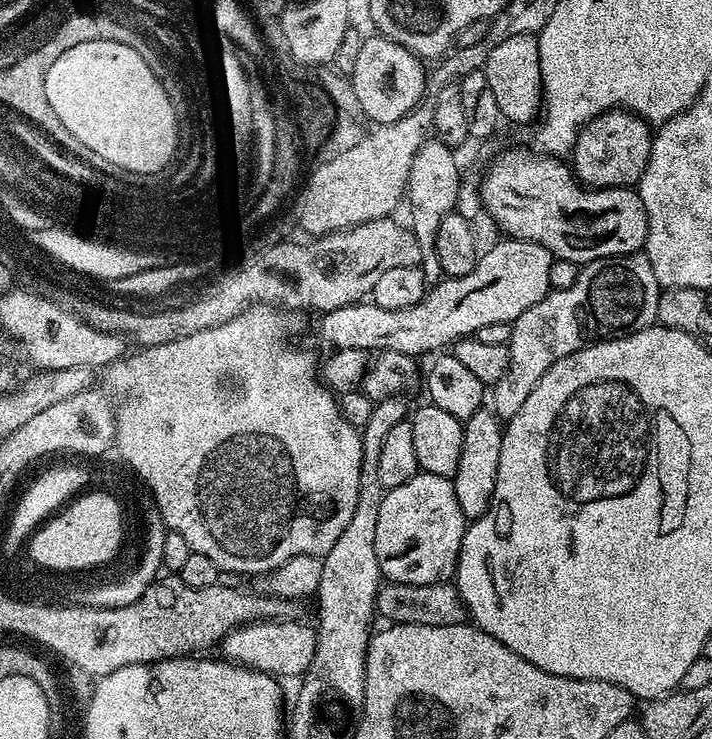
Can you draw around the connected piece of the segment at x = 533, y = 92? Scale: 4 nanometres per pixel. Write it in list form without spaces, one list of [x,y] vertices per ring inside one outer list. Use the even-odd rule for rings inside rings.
[[[517,34],[499,43],[490,51],[489,60],[482,70],[486,74],[486,82],[490,82],[490,90],[494,90],[501,117],[507,123],[509,120],[512,124],[524,124],[532,115],[535,117],[541,111],[544,87],[540,69],[540,42],[535,35]]]

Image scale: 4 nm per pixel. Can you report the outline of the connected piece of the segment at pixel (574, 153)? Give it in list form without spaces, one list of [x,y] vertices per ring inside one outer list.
[[[614,108],[594,118],[578,134],[576,144],[570,153],[570,167],[581,184],[590,188],[630,188],[639,185],[642,174],[646,170],[646,162],[650,162],[650,150],[654,132],[647,120],[634,112],[625,112],[623,108]]]

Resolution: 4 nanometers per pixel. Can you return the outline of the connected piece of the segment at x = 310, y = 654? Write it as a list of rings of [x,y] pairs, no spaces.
[[[299,619],[259,620],[257,624],[247,624],[235,628],[224,637],[223,655],[234,664],[243,664],[246,668],[254,668],[265,672],[267,676],[285,678],[284,676],[303,677],[310,662],[314,662],[316,653],[316,630],[311,623],[299,624]]]

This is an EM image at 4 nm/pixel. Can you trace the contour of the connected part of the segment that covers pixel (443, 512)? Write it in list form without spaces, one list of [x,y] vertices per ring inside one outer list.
[[[417,471],[416,475],[410,477],[410,479],[402,486],[387,489],[384,494],[382,507],[378,509],[378,526],[374,530],[374,554],[378,554],[378,566],[380,567],[381,577],[383,577],[385,581],[393,584],[409,584],[410,586],[443,584],[451,581],[456,574],[456,563],[458,562],[458,554],[460,553],[460,547],[462,546],[465,527],[466,521],[462,514],[462,506],[458,506],[458,494],[454,494],[454,486],[452,485],[451,479],[447,476]]]

